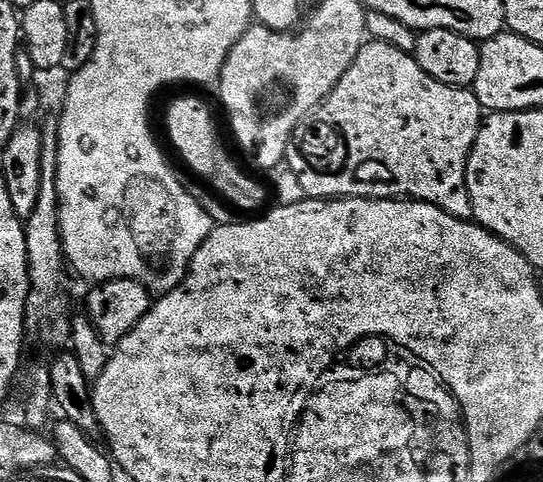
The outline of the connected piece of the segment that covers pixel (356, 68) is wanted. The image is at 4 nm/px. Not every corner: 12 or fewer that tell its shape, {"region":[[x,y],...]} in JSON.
{"region":[[368,40],[293,131],[311,199],[472,215],[470,88]]}

